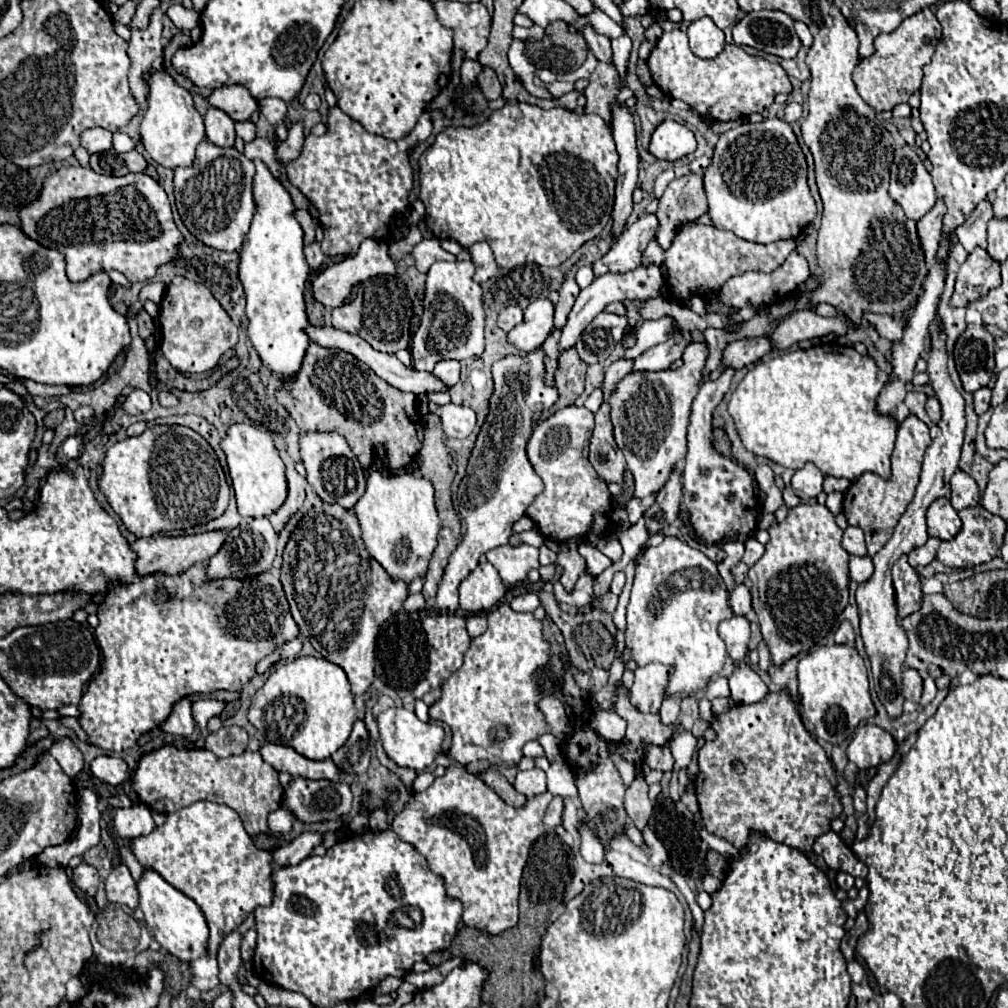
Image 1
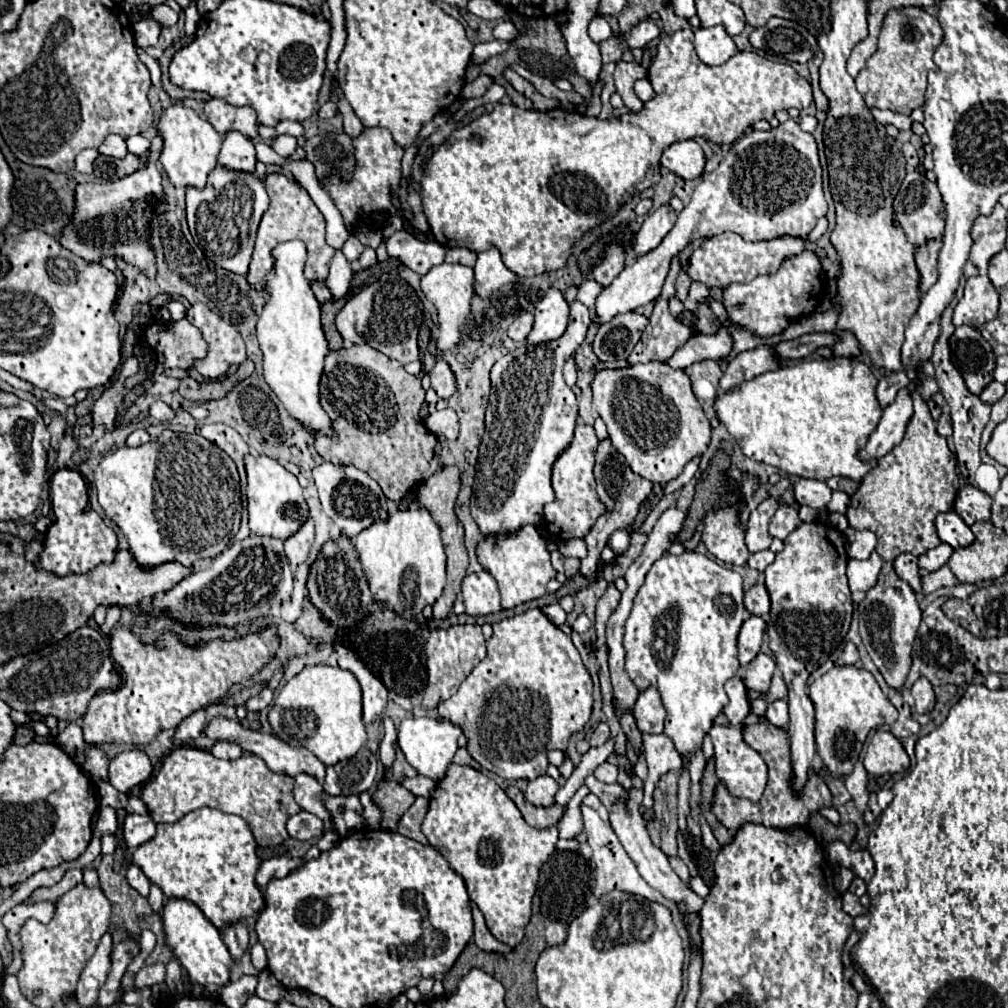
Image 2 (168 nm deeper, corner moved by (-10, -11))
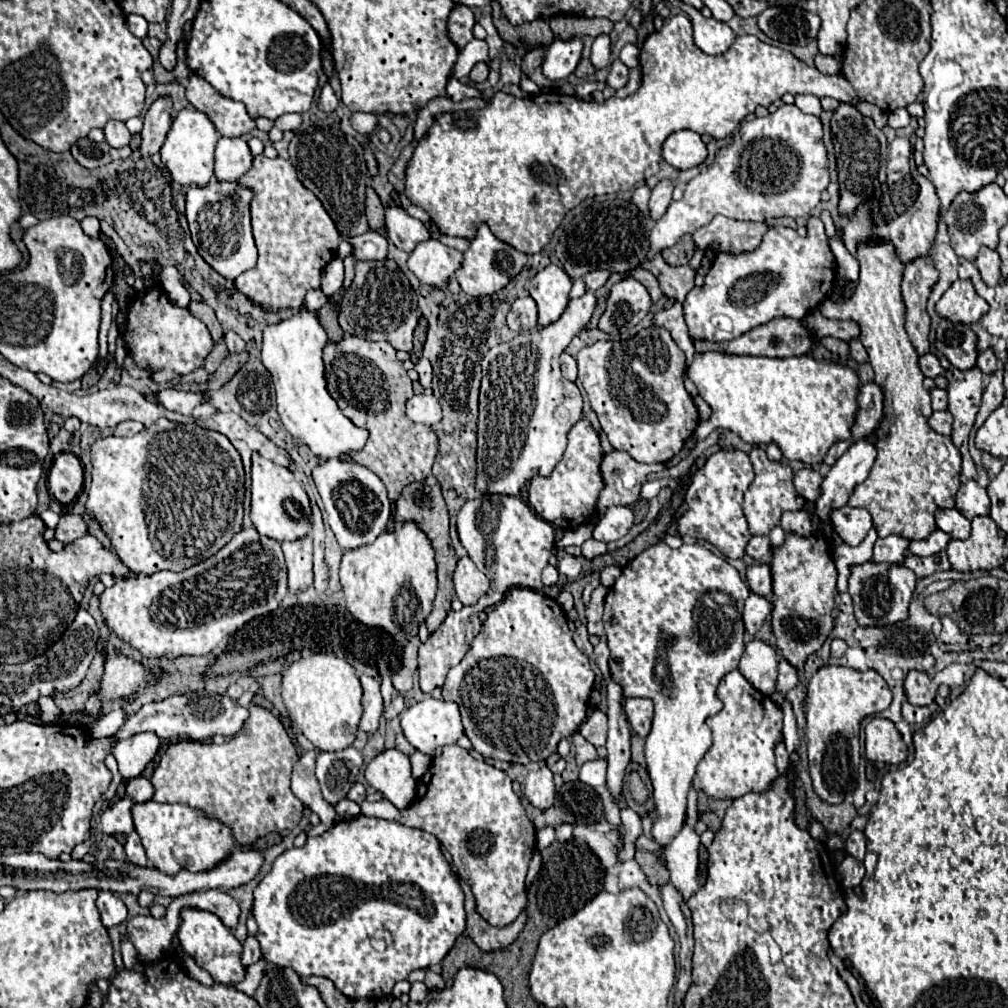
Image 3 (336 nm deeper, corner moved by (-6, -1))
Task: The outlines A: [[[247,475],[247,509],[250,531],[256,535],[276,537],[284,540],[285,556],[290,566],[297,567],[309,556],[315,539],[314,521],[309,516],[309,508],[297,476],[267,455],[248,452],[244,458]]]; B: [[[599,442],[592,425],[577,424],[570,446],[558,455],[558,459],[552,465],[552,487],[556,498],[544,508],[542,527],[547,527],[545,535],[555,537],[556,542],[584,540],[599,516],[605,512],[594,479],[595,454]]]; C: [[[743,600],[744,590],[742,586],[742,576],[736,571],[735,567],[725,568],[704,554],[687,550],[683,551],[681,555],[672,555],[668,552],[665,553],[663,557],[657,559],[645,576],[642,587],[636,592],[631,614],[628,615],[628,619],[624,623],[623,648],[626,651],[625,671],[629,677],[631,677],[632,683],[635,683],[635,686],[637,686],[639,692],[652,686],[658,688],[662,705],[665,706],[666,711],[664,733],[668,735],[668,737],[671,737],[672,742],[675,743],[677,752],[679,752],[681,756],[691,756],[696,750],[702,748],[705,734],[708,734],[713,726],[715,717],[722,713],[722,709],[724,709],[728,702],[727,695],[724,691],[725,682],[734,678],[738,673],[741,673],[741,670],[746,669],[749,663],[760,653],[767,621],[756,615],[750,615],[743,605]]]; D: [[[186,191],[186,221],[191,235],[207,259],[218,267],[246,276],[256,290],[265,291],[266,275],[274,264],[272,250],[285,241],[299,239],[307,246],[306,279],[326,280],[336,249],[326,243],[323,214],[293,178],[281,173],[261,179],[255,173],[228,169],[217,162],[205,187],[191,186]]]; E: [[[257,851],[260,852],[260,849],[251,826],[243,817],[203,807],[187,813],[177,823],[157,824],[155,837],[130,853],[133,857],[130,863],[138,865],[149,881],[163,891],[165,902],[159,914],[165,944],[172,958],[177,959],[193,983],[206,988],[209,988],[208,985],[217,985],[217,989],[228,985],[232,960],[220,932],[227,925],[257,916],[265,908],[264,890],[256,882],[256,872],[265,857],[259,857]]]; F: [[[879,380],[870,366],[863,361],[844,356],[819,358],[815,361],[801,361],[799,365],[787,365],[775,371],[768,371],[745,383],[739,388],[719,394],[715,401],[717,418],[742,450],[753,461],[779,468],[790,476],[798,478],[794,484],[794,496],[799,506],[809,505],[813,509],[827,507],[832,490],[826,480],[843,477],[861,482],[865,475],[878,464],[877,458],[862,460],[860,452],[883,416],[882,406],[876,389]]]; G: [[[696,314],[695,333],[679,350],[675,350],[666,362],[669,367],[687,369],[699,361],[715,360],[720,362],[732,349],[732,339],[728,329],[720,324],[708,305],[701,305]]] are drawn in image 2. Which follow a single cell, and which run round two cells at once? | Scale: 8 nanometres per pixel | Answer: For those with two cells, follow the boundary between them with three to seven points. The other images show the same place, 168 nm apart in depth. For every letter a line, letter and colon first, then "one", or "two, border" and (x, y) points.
A: two, border (308, 515), (294, 533), (283, 539)
B: one
C: two, border (750, 615), (739, 627), (736, 638), (736, 658), (741, 669)
D: two, border (263, 179), (262, 182), (269, 199), (269, 204), (262, 214), (257, 227), (246, 275)
E: two, border (165, 899), (167, 897), (180, 897), (190, 900), (219, 932)
F: two, border (798, 478), (811, 477), (825, 480)
G: two, border (722, 327), (714, 334), (695, 331)

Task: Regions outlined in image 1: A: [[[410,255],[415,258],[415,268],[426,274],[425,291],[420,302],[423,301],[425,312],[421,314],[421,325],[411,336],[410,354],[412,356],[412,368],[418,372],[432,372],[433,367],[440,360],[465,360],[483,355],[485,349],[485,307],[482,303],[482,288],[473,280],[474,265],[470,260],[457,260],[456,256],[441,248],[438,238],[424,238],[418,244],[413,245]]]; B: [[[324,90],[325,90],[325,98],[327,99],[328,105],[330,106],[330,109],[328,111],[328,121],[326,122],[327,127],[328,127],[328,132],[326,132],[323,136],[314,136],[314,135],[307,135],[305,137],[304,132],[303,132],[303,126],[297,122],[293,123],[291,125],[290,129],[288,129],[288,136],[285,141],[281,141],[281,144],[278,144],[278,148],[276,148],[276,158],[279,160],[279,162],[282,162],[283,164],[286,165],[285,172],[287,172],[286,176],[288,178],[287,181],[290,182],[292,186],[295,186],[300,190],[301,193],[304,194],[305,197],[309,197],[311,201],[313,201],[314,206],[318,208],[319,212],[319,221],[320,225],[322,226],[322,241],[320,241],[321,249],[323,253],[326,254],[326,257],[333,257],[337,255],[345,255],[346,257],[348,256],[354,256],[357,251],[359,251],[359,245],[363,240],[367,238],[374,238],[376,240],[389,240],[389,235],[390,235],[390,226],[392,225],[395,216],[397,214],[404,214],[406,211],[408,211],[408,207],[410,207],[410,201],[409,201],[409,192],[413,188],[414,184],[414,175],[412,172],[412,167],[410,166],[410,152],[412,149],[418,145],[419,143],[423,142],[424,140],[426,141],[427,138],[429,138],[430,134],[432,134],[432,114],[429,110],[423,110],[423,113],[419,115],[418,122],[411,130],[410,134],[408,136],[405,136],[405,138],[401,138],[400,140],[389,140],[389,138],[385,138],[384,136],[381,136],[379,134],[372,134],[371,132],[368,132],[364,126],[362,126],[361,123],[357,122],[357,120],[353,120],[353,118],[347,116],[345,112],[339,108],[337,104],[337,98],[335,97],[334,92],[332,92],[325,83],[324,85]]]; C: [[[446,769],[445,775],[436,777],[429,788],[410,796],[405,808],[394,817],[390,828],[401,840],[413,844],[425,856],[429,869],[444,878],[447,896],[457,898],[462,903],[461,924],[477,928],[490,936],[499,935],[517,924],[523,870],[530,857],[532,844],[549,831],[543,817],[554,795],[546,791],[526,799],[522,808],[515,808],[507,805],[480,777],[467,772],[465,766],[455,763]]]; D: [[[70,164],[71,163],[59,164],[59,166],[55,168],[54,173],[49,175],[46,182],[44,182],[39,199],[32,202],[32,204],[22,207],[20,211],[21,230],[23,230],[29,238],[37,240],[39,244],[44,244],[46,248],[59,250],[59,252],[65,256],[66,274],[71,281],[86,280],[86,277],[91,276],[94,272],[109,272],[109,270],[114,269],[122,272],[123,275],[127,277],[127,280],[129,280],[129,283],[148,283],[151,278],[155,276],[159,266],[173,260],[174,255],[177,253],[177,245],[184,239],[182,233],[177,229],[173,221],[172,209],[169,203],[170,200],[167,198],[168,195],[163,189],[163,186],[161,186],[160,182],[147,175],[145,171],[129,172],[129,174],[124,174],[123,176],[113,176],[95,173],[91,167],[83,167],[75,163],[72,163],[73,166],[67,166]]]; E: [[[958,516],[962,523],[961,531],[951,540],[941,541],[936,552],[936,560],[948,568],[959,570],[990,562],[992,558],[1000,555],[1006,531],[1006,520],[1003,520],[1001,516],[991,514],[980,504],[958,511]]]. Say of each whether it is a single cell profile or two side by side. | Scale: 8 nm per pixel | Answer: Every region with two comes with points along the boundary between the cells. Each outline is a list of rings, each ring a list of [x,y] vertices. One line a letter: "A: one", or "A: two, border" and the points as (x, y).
A: two, border (455, 259), (439, 259), (434, 261), (428, 267), (426, 273)
B: two, border (305, 137), (299, 155), (286, 165)
C: one
D: one
E: one

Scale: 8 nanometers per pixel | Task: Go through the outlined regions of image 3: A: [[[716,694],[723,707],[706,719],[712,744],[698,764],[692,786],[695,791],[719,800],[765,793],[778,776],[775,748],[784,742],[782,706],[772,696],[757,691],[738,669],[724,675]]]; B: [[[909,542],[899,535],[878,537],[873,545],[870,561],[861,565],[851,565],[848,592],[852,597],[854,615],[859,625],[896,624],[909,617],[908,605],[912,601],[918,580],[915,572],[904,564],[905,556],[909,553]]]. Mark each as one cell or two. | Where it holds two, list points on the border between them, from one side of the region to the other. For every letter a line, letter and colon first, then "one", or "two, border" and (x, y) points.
A: one
B: two, border (870, 561), (887, 563), (903, 564)

